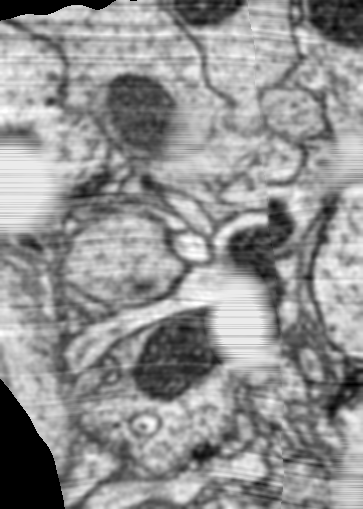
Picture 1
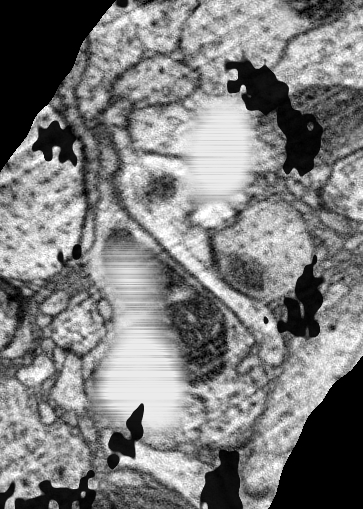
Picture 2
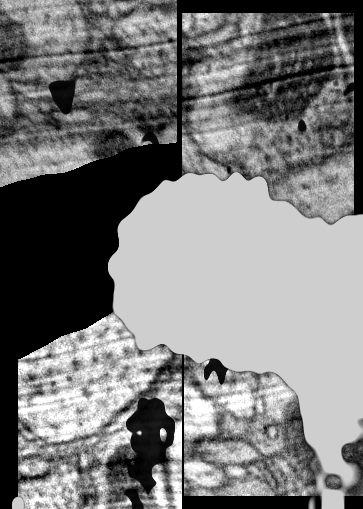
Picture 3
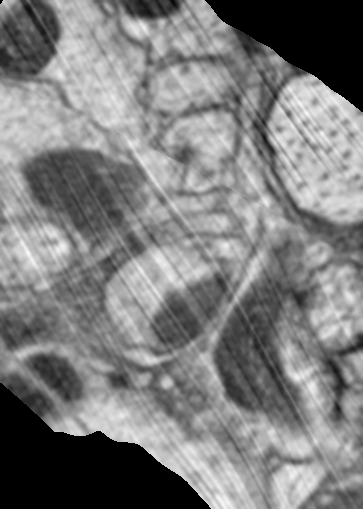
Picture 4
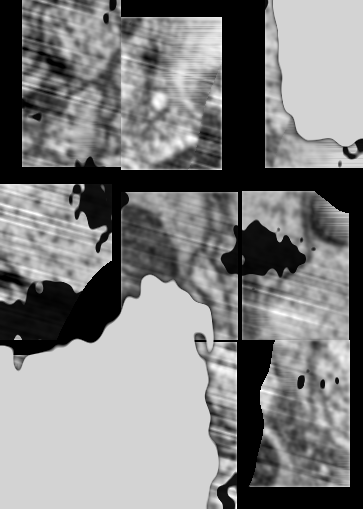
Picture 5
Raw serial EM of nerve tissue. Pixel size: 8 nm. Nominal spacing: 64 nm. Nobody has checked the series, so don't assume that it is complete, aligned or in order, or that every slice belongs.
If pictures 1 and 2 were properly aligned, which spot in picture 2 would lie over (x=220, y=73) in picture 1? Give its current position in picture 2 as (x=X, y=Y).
(x=264, y=52)

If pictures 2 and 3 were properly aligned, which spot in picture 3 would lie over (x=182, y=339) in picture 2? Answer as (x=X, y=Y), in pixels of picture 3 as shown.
(x=284, y=68)

